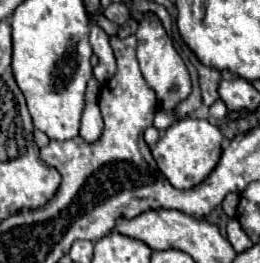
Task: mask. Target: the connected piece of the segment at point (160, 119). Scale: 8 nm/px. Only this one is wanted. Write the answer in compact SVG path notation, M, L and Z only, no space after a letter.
M158 110L156 112L156 116L154 116L154 128L156 130L166 130L172 122L176 120L176 116L174 116L174 112L166 112L166 110Z

